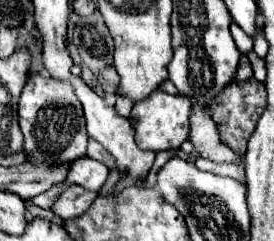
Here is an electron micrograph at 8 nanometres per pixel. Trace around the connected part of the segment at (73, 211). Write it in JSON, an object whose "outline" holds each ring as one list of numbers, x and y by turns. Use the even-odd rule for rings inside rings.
{"outline":[[68,188,66,192,60,194,60,198,56,200,56,204,52,206,54,214,58,214,60,218,64,220,70,220,70,218,78,218,82,216,84,212,88,212,88,208,94,204,96,200,96,192,90,192,86,188]]}

